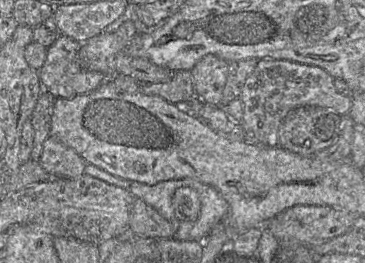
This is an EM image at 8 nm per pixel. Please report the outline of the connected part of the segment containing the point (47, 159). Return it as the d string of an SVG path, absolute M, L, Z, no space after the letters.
M51 135L43 144L39 163L53 177L70 179L83 175L87 164L74 149Z

